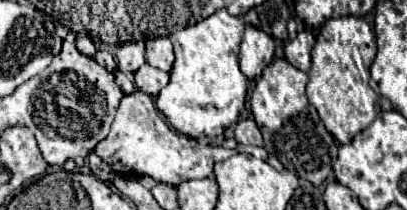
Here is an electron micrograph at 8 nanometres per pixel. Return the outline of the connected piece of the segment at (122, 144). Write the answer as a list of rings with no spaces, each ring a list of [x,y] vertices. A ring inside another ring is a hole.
[[[134,92],[128,94],[120,100],[116,118],[112,122],[110,134],[98,142],[94,152],[116,172],[116,174],[136,174],[136,176],[152,176],[156,182],[164,182],[170,186],[178,186],[186,180],[194,178],[212,178],[214,164],[216,160],[226,160],[228,156],[236,152],[248,152],[255,158],[267,160],[268,153],[262,147],[244,146],[238,144],[234,150],[224,150],[224,148],[214,148],[208,144],[200,144],[194,138],[188,138],[182,132],[176,132],[170,128],[162,114],[158,112],[154,100],[144,94],[144,92]]]

